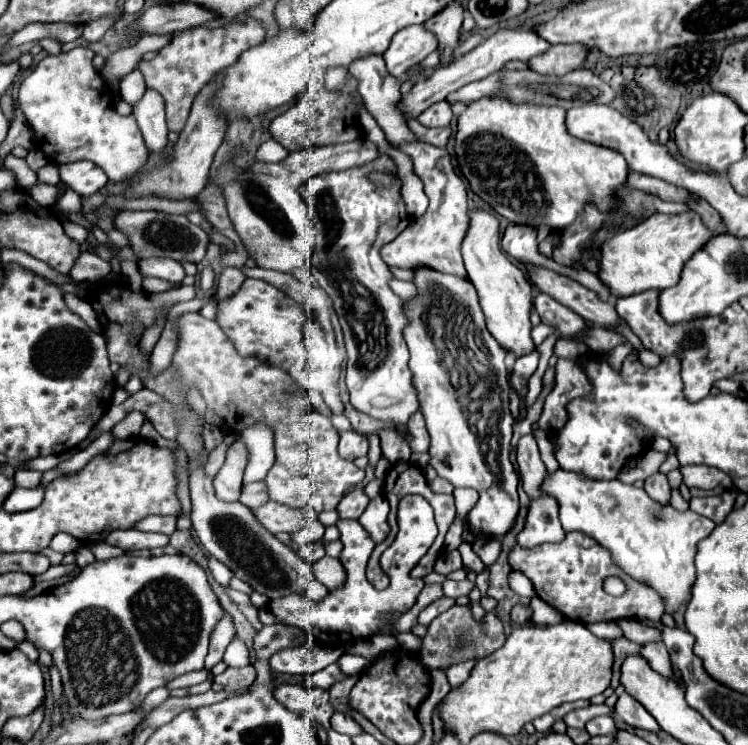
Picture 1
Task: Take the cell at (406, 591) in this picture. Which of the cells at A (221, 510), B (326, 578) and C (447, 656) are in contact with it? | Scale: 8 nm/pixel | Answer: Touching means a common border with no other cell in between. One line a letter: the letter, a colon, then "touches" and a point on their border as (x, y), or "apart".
A: touches (302, 594)
B: touches (342, 576)
C: apart

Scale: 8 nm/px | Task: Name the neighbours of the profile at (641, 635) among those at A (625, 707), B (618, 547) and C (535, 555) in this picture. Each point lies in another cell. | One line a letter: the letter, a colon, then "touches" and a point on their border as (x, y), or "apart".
A: apart
B: apart
C: touches (627, 618)

